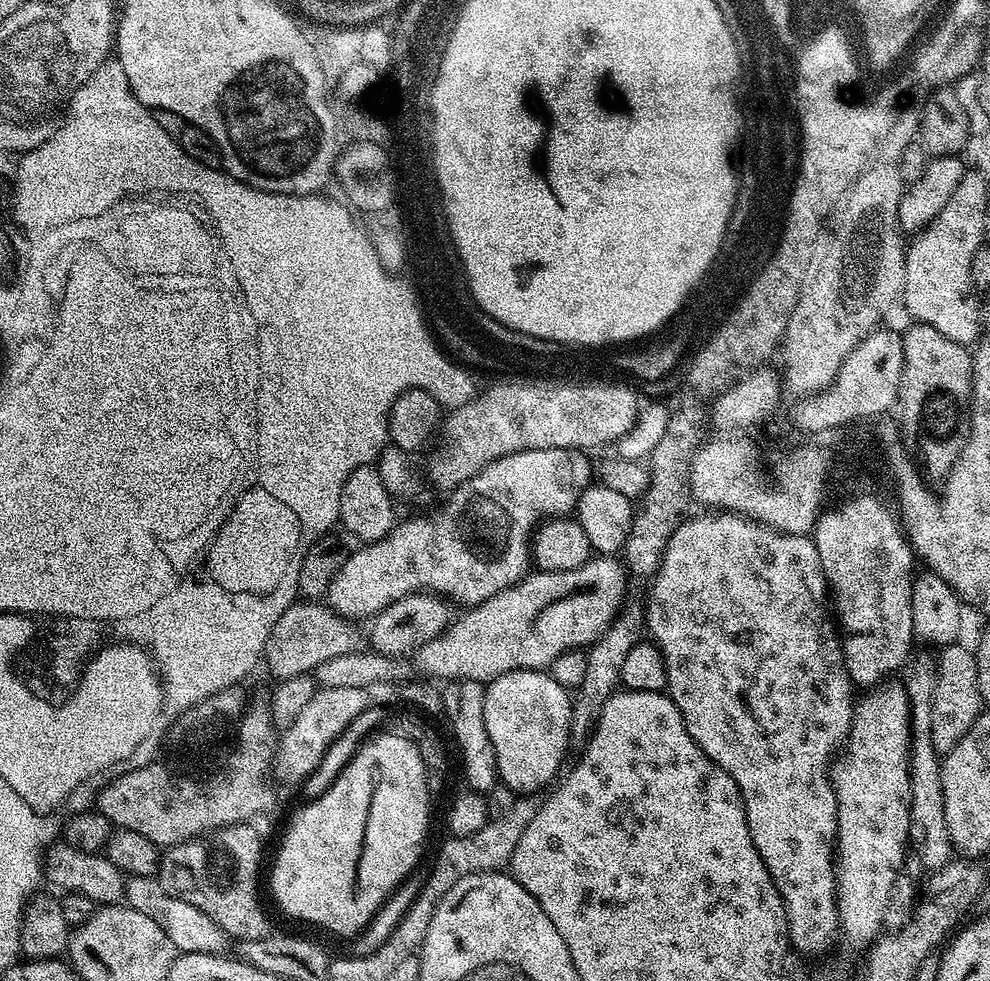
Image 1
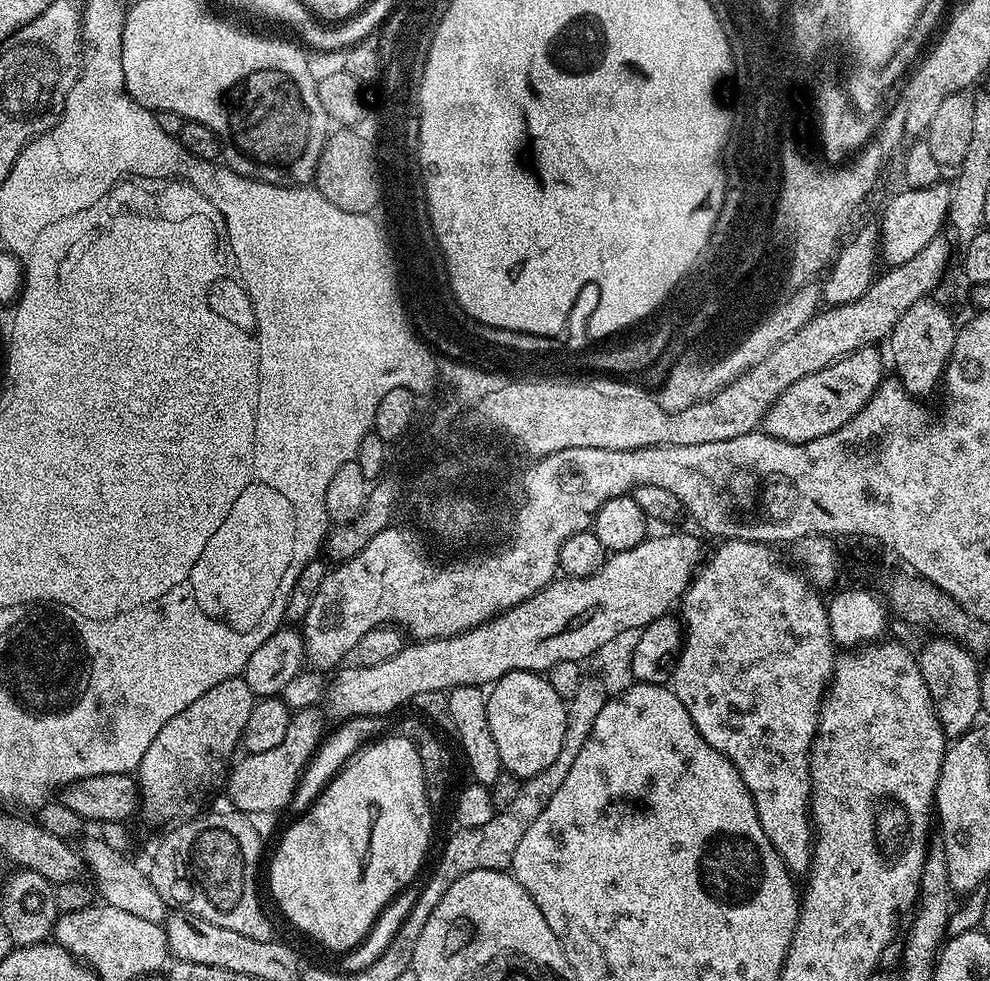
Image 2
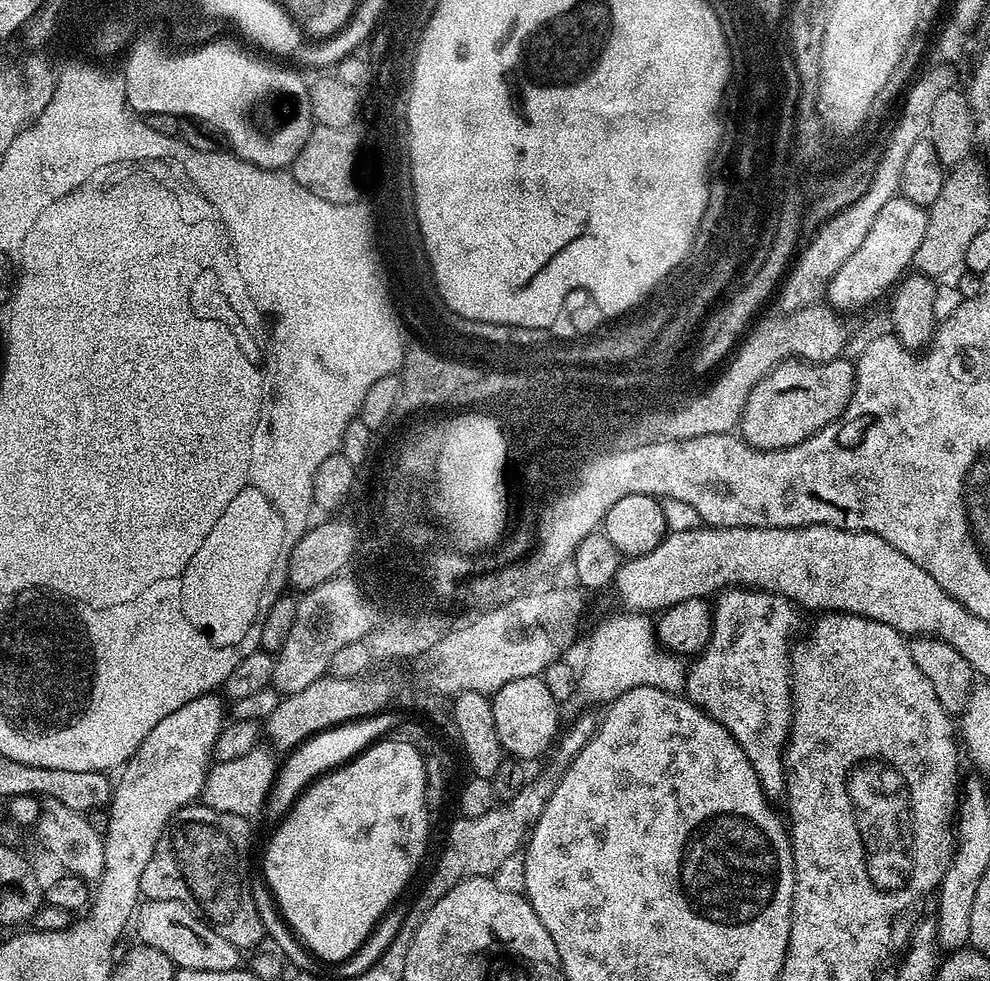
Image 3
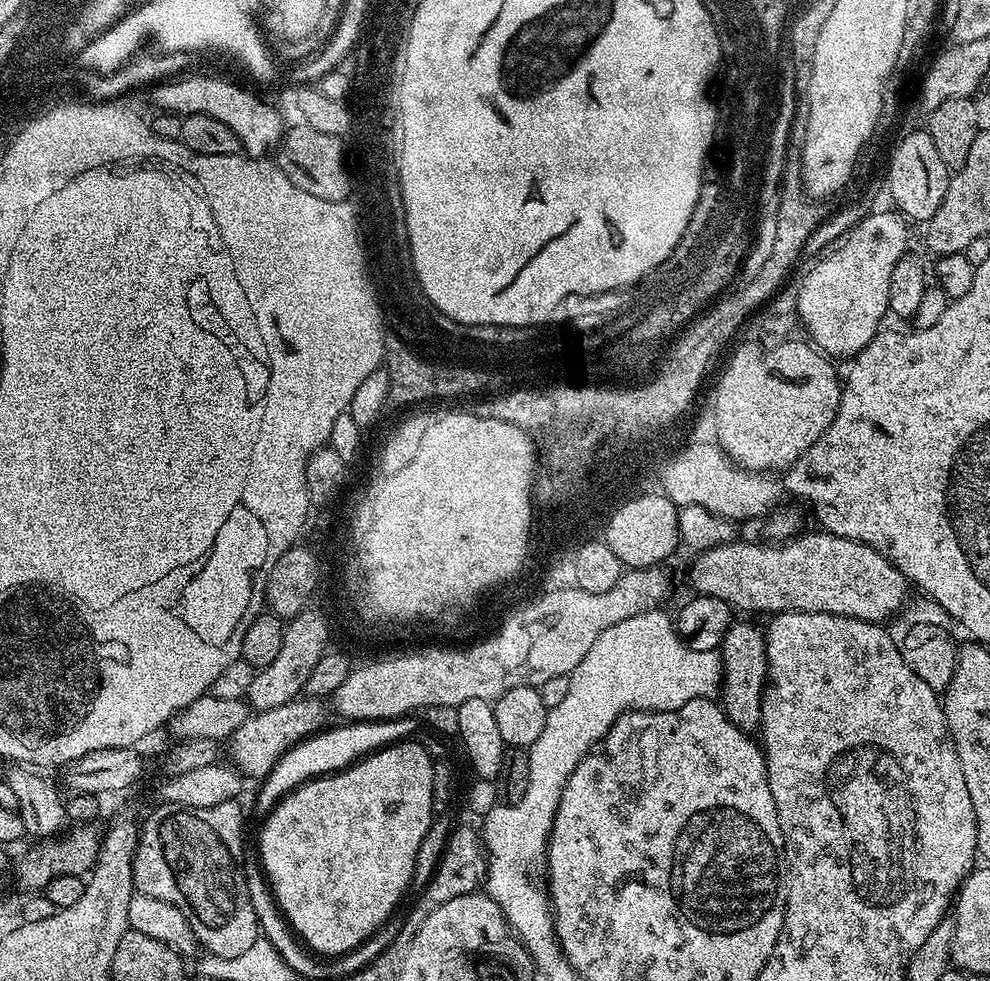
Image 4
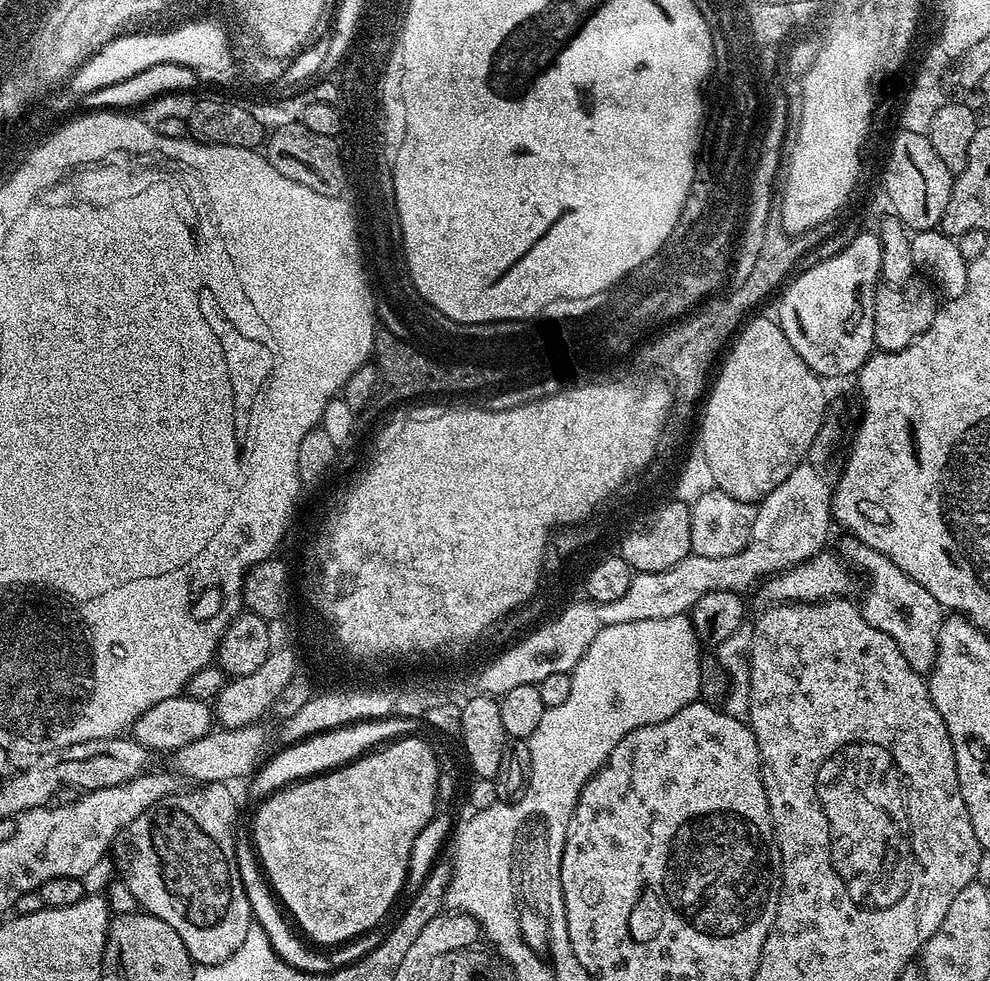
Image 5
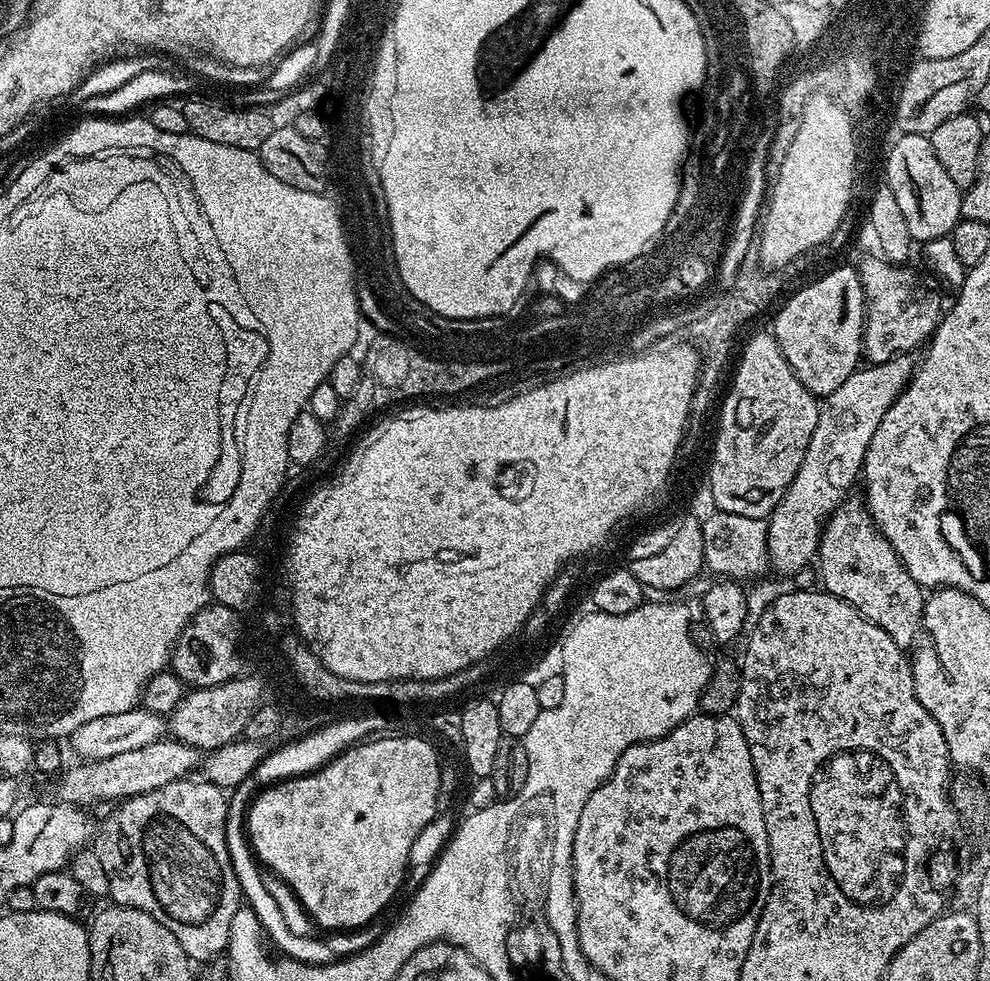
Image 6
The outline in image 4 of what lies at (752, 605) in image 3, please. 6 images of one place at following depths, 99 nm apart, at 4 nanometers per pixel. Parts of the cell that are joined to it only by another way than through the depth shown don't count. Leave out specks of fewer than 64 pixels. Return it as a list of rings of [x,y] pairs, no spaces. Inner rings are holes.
[[[734,622],[722,645],[722,692],[724,713],[739,728],[756,730],[760,727],[764,685],[768,682],[768,659],[764,645],[764,632],[752,624]]]

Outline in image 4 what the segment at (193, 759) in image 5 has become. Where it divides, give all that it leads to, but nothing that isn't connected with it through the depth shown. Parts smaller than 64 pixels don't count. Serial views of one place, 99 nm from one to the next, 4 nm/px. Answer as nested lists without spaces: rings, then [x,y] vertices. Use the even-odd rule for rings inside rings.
[[[310,695],[291,700],[282,706],[274,706],[265,712],[253,711],[249,719],[230,737],[231,763],[245,777],[253,776],[256,782],[263,781],[295,744],[315,736],[329,723],[328,714],[330,715],[329,705],[323,699]]]

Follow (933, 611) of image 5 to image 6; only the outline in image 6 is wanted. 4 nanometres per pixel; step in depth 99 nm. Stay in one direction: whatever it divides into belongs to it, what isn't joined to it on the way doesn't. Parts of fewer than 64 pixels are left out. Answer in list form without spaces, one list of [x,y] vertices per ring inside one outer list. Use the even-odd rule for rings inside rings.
[[[845,498],[824,522],[824,532],[820,536],[818,553],[820,580],[824,583],[821,584],[823,591],[850,602],[850,606],[854,606],[866,619],[874,622],[874,626],[886,630],[886,634],[890,634],[890,638],[894,638],[894,642],[899,648],[911,649],[911,644],[917,643],[922,632],[925,589],[921,588],[918,582],[914,582],[914,578],[910,578],[910,574],[898,558],[894,546],[890,546],[887,538],[880,533],[880,527],[872,520],[872,515],[868,513],[867,507],[859,499],[857,500]]]

